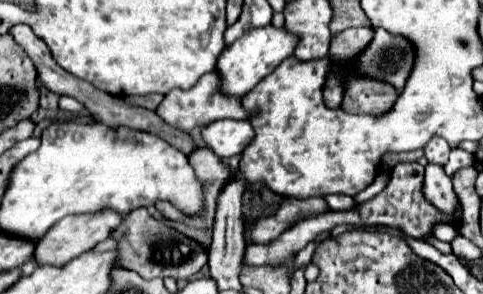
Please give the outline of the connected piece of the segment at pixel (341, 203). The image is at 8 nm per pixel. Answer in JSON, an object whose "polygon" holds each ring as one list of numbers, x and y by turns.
{"polygon":[[330,194,324,198,332,210,352,210,358,206,358,202,352,196,346,194]]}

